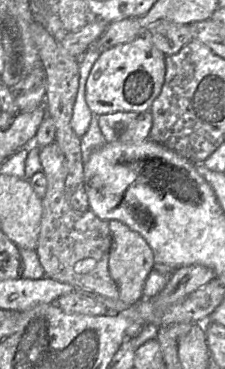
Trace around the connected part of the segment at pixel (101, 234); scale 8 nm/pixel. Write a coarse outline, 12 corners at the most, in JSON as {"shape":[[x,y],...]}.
{"shape":[[56,142],[36,251],[45,275],[118,300],[108,221],[77,213]]}

